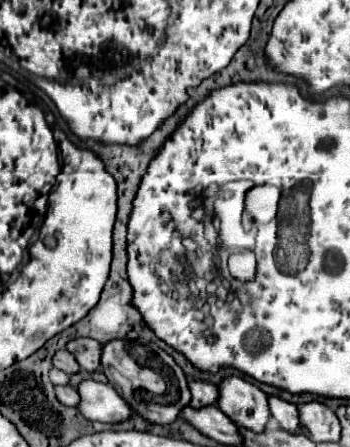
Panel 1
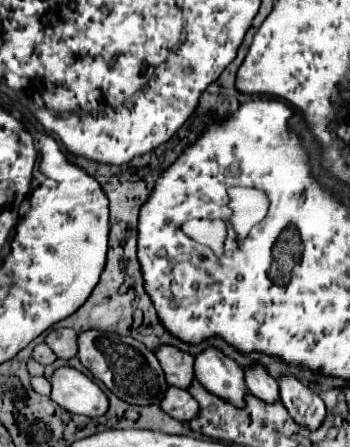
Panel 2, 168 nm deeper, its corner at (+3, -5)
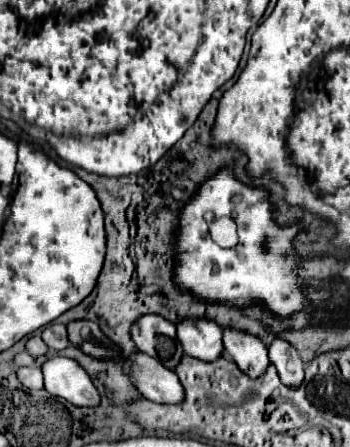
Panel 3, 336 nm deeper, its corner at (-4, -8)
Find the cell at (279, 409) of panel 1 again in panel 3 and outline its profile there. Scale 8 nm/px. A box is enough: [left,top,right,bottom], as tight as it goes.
[223,328,269,378]

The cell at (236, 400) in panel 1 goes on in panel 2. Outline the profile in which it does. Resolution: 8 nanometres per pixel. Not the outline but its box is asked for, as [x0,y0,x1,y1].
[194,349,248,407]

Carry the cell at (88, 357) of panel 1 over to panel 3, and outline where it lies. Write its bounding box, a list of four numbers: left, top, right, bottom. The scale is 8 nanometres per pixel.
[41,324,69,350]

